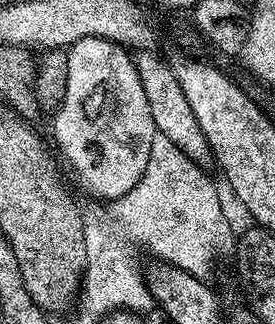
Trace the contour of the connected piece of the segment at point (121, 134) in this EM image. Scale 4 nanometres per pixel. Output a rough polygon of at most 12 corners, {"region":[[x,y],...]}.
{"region":[[67,52],[55,140],[100,201],[141,178],[155,124],[131,124],[132,53]]}

